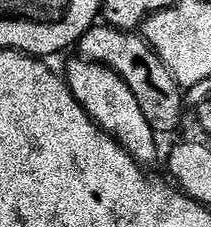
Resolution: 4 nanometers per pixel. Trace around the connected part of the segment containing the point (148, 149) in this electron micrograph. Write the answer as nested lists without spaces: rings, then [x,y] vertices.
[[[78,56],[72,58],[64,71],[64,79],[78,104],[89,114],[90,120],[113,137],[138,164],[148,168],[158,158],[158,136],[143,114],[135,94],[110,68]]]

